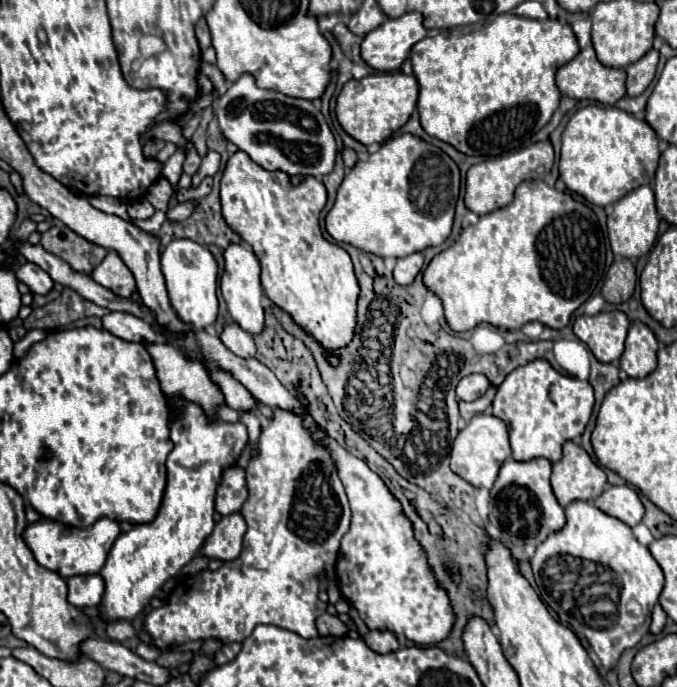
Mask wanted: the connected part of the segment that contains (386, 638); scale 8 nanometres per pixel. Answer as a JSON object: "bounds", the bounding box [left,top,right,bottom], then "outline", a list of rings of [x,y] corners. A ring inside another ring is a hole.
{"bounds":[364,630,400,654],"outline":[[[372,630],[364,636],[364,642],[370,650],[378,652],[378,654],[390,654],[396,652],[400,648],[396,636],[392,632],[384,632],[384,630]]]}

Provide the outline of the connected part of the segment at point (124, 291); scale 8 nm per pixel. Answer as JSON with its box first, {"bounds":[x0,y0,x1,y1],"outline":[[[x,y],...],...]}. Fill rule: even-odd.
{"bounds":[92,250,136,298],"outline":[[[110,250],[106,258],[100,262],[100,266],[96,266],[96,270],[92,272],[92,278],[94,282],[102,284],[104,288],[110,288],[114,294],[120,294],[124,298],[132,296],[132,292],[136,290],[134,274],[114,250]]]}

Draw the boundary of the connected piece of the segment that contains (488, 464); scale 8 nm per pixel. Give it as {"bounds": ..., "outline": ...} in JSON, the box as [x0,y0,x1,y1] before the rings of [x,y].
{"bounds":[450,414,510,490],"outline":[[[476,414],[466,424],[466,428],[460,430],[460,434],[456,436],[452,444],[452,452],[450,452],[450,466],[460,478],[470,482],[472,486],[482,486],[490,490],[498,476],[502,462],[508,456],[510,456],[510,444],[508,444],[506,424],[492,414]]]}

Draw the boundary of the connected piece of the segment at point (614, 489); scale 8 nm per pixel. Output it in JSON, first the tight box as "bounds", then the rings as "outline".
{"bounds":[592,484,644,528],"outline":[[[626,484],[624,486],[608,486],[592,504],[596,508],[600,508],[602,512],[606,512],[608,516],[618,518],[632,528],[644,516],[644,506],[642,506],[636,490]]]}

